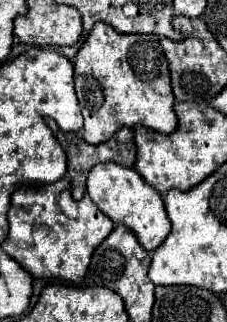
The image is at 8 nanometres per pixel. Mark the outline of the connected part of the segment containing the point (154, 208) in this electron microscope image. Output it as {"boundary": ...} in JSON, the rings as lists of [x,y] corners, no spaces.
{"boundary":[[[98,163],[88,175],[86,193],[116,225],[126,225],[130,231],[134,231],[138,243],[146,251],[154,251],[168,237],[170,219],[166,215],[162,197],[134,169],[120,167],[116,163]]]}

